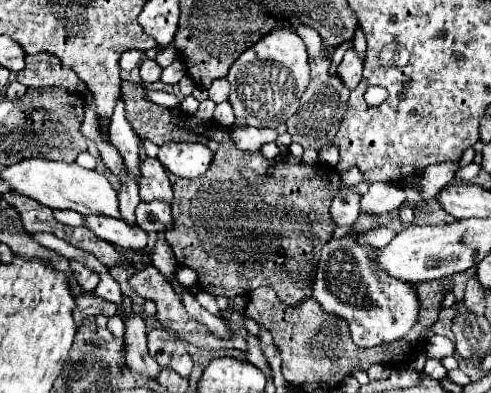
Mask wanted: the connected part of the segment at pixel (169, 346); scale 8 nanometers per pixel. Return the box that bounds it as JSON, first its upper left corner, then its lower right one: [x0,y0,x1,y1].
[147,329,193,377]

